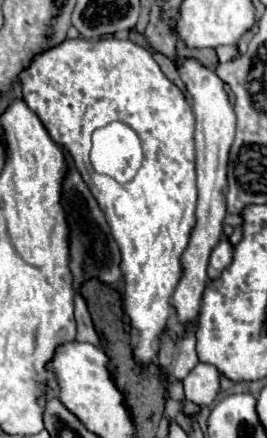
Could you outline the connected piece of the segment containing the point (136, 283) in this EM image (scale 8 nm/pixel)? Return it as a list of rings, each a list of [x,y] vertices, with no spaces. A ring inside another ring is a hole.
[[[67,38],[61,44],[39,52],[33,56],[29,66],[19,74],[21,92],[25,104],[39,116],[49,136],[69,152],[77,170],[85,176],[93,196],[101,204],[105,218],[111,226],[111,234],[121,250],[121,270],[125,276],[125,294],[123,304],[131,320],[131,326],[139,330],[139,344],[135,346],[135,358],[141,364],[151,364],[155,358],[153,342],[165,330],[167,318],[173,312],[169,298],[181,278],[181,254],[187,248],[191,228],[195,226],[195,146],[193,146],[193,126],[195,116],[185,100],[183,92],[165,78],[159,64],[153,60],[151,52],[137,46],[131,40],[107,38],[107,40],[85,40],[85,38]],[[111,122],[123,122],[131,126],[143,144],[145,158],[133,180],[119,184],[109,176],[97,174],[89,162],[89,142],[91,134],[97,128],[105,128]]]

